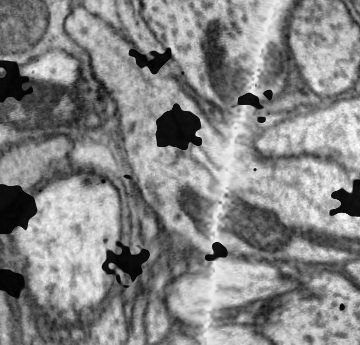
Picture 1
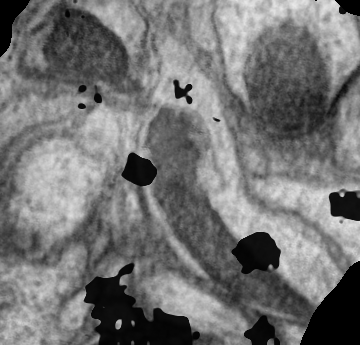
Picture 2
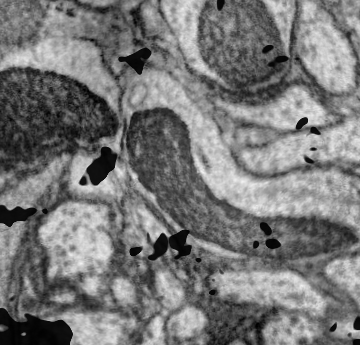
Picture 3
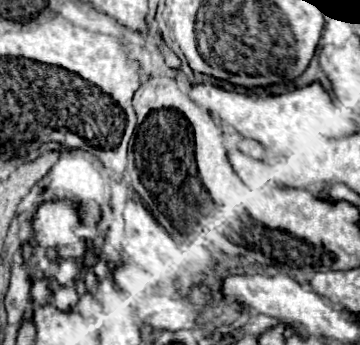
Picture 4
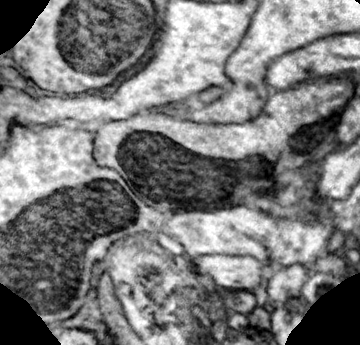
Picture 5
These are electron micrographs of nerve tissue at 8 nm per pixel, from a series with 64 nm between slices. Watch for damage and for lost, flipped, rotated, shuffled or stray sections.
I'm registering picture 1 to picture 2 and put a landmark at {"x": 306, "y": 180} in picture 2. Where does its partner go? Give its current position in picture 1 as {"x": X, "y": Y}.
{"x": 301, "y": 119}

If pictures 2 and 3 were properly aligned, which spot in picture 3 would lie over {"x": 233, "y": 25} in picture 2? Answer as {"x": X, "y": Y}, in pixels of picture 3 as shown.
{"x": 178, "y": 13}

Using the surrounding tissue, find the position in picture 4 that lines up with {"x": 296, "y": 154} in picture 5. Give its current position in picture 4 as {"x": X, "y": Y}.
{"x": 269, "y": 249}

